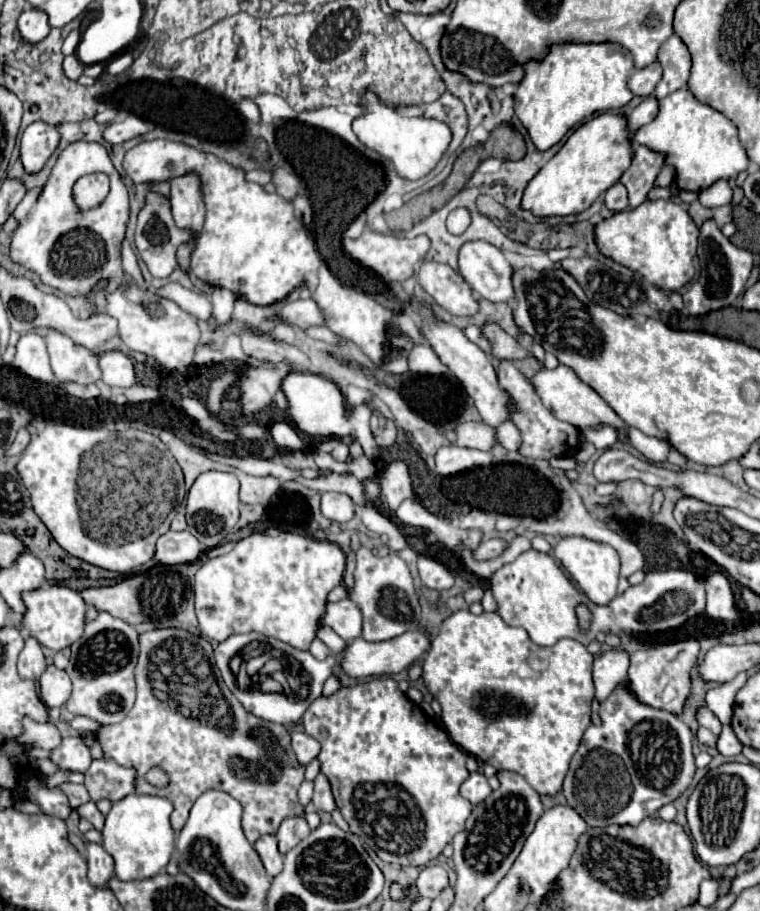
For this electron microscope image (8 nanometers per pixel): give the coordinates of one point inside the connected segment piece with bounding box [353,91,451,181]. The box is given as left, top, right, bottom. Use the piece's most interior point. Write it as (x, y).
(413, 145)

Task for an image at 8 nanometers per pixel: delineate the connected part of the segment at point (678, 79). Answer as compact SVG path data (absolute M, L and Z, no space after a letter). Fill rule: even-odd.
M671 35L659 49L659 63L663 67L663 79L655 87L655 97L663 99L685 87L689 81L691 55L677 35Z

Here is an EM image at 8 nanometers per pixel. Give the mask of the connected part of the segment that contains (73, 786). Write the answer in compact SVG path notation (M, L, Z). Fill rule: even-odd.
M61 783L59 789L63 789L63 793L67 795L71 807L79 807L81 803L89 801L89 795L87 795L87 789L83 785L77 785L77 783Z

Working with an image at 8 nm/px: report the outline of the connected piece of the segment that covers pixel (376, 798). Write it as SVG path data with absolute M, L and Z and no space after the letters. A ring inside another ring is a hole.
M373 679L369 683L361 683L361 685L355 685L355 687L345 687L345 689L339 689L337 693L333 693L331 697L319 697L311 703L311 707L307 709L307 713L303 715L303 727L305 727L305 733L315 737L319 743L321 743L321 753L319 753L319 761L321 761L321 773L327 775L331 787L333 787L333 797L335 797L335 803L337 803L337 809L343 813L343 817L347 819L351 831L361 837L375 853L381 861L385 863L393 863L393 865L413 865L413 867L421 867L421 865L427 865L429 861L437 859L445 845L451 843L451 839L461 833L465 829L465 821L467 817L471 815L471 803L467 799L463 799L459 795L459 785L469 777L469 771L465 769L465 759L467 759L467 753L461 751L449 737L443 729L427 723L419 709L405 697L405 693L399 691L397 683L393 679Z

